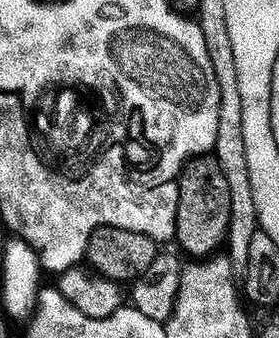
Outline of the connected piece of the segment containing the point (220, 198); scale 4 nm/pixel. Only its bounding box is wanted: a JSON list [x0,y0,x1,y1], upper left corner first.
[173,157,230,261]

